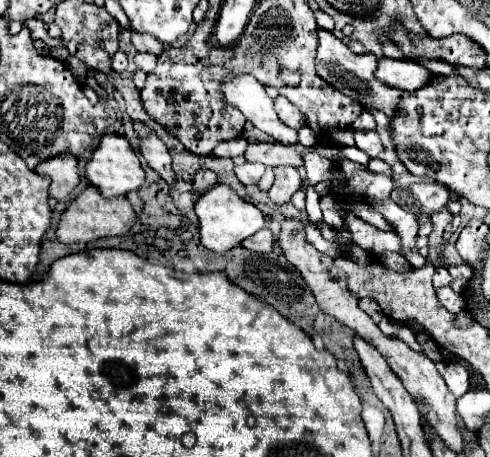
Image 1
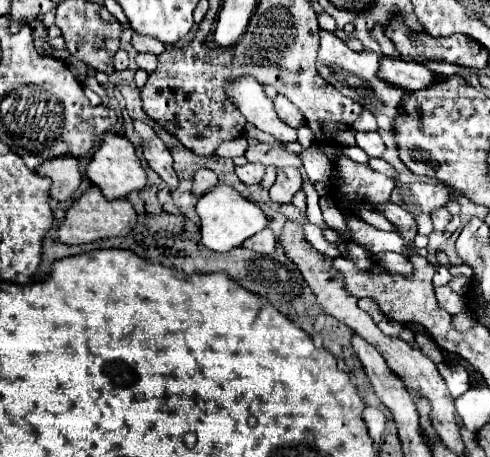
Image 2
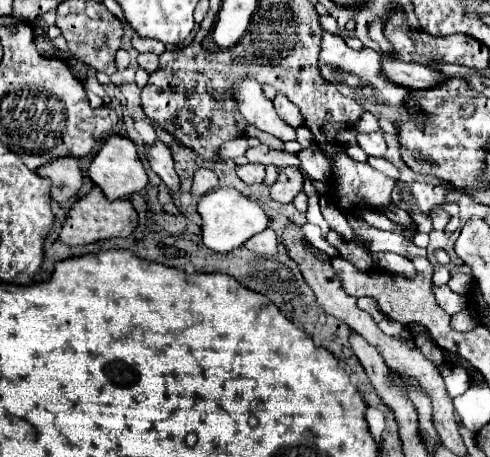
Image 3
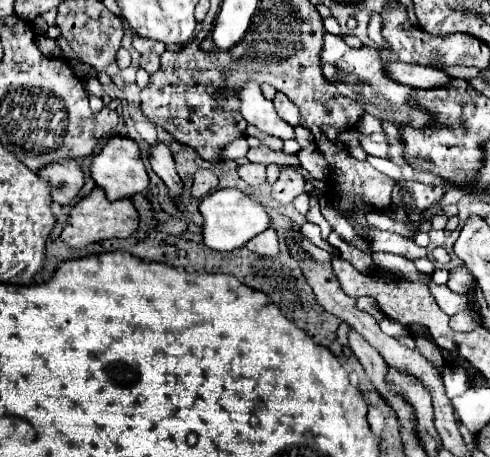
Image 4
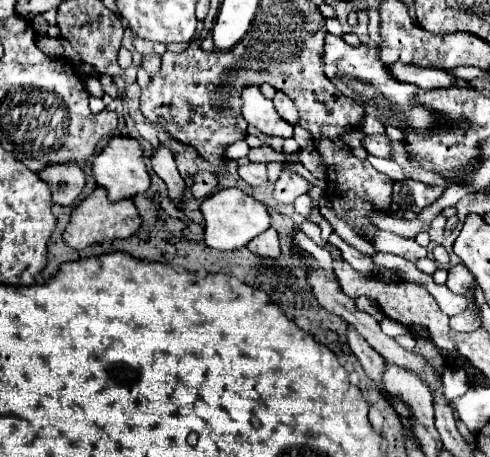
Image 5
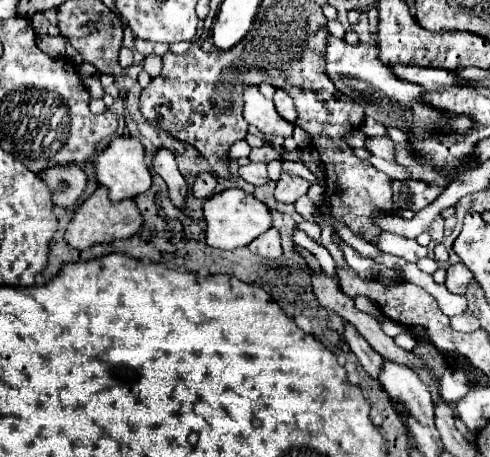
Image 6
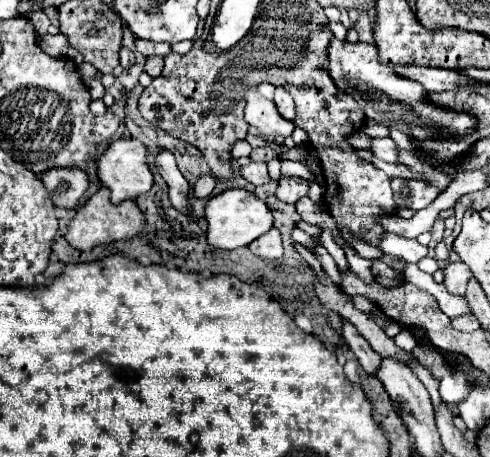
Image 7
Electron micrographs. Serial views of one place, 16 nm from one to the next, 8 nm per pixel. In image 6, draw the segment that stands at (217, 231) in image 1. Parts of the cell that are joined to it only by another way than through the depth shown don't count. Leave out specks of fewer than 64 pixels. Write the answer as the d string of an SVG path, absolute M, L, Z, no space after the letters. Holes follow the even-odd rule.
M228 188L206 198L202 204L202 212L206 220L206 244L218 250L236 250L248 246L256 236L264 234L272 226L268 208L240 188Z

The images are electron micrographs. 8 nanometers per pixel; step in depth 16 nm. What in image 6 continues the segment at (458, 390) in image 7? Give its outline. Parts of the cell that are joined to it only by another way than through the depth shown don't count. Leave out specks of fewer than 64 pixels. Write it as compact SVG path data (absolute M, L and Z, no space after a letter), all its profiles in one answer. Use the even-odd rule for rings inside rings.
M450 370L450 372L446 372L442 376L440 384L442 384L442 396L450 404L454 404L456 398L462 398L470 390L470 384L468 384L466 374L462 370Z

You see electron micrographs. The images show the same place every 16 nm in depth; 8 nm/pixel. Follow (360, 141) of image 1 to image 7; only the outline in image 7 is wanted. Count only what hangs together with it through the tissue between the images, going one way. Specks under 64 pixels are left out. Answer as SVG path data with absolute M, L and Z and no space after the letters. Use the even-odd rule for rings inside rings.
M372 138L370 148L368 148L374 156L396 164L398 160L398 152L396 152L396 144L392 142L392 138Z

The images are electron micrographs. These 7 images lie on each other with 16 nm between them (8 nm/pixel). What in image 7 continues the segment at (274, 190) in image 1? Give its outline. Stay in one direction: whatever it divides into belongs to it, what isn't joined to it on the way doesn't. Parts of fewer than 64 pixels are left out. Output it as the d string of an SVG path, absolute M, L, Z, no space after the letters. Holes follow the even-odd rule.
M282 176L278 180L278 188L276 188L276 198L282 202L296 202L298 198L308 194L308 180L304 178L296 178L296 176Z

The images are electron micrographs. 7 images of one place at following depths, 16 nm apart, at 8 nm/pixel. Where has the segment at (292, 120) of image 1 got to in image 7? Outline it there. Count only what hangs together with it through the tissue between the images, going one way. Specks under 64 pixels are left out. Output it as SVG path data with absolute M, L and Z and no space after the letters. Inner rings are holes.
M276 88L274 104L276 104L276 108L278 108L278 112L280 112L282 118L286 118L286 120L290 120L290 122L294 120L294 116L296 116L294 100L292 100L292 96L290 96L284 88Z

